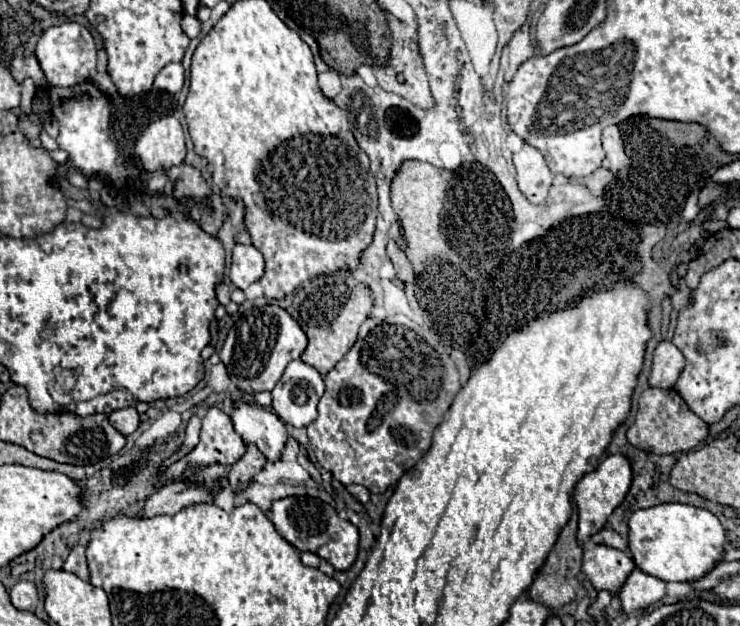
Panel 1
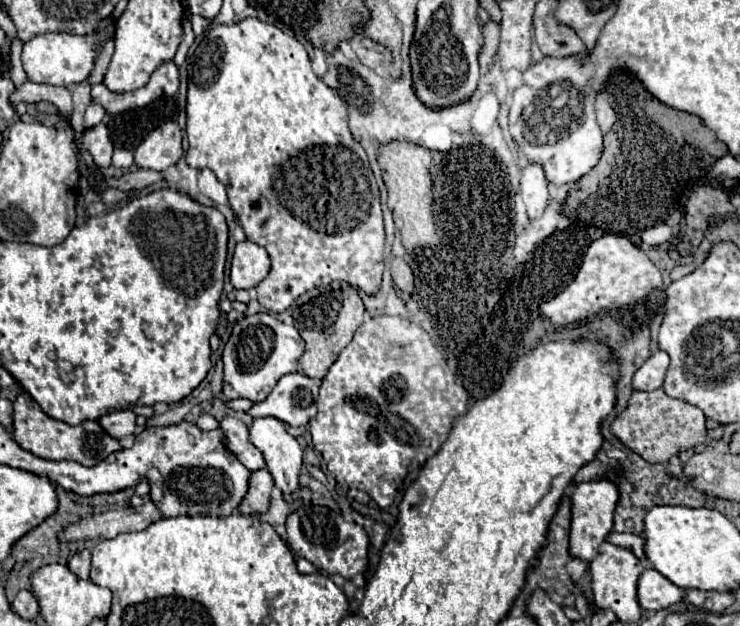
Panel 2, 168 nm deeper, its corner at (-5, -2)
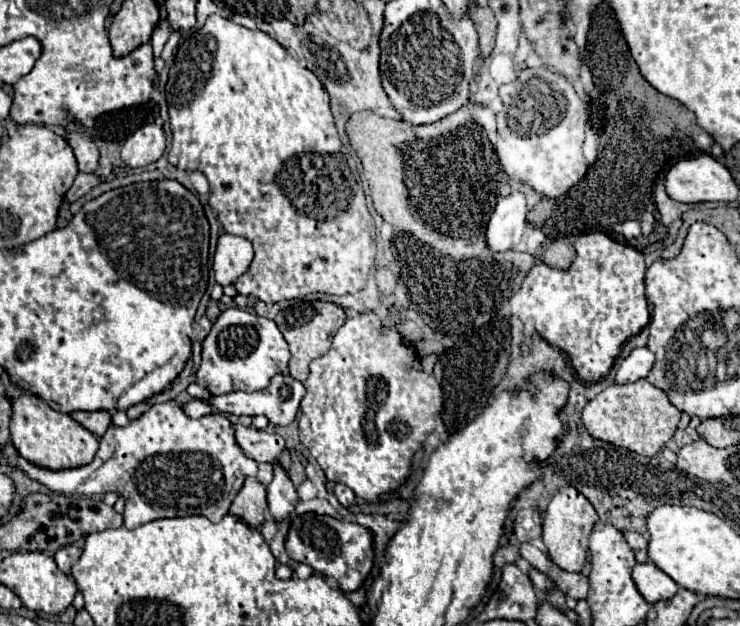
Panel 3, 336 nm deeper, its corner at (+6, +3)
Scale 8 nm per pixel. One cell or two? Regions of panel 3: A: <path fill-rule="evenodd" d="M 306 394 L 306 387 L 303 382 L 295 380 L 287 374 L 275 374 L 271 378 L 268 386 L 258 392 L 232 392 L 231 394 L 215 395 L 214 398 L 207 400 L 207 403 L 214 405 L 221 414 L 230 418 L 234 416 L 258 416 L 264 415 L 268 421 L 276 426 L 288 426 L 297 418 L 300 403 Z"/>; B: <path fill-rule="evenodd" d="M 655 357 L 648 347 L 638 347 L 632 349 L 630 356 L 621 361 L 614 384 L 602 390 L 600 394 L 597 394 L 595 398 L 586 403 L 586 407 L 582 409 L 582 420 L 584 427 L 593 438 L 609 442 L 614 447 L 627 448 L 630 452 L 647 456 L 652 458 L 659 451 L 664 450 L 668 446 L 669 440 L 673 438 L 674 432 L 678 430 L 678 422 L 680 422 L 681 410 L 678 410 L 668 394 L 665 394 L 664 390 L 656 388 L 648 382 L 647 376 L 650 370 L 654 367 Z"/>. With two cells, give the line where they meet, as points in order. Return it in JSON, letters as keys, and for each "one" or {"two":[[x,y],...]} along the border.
{"A":"one","B":{"two":[[646,379],[640,378],[621,384],[614,383]]}}

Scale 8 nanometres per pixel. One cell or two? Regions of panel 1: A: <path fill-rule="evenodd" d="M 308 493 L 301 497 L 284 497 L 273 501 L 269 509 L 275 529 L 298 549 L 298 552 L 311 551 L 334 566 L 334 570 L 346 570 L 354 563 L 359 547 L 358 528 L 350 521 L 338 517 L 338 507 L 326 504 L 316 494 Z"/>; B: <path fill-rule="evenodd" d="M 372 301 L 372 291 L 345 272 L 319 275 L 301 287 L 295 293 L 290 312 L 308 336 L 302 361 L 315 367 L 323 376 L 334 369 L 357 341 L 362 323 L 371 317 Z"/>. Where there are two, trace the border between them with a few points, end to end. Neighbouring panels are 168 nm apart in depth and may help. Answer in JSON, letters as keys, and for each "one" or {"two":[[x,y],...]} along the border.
{"A":"one","B":"one"}

